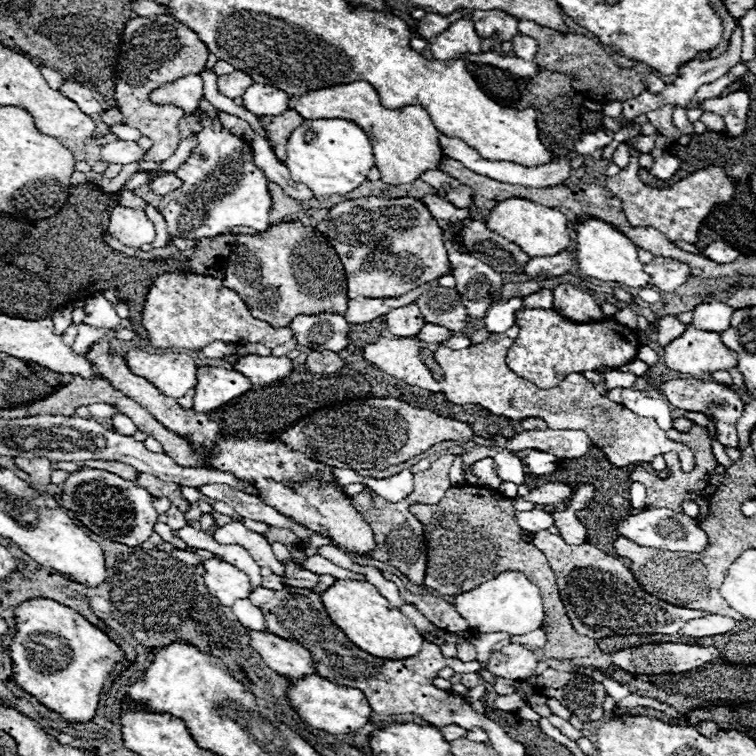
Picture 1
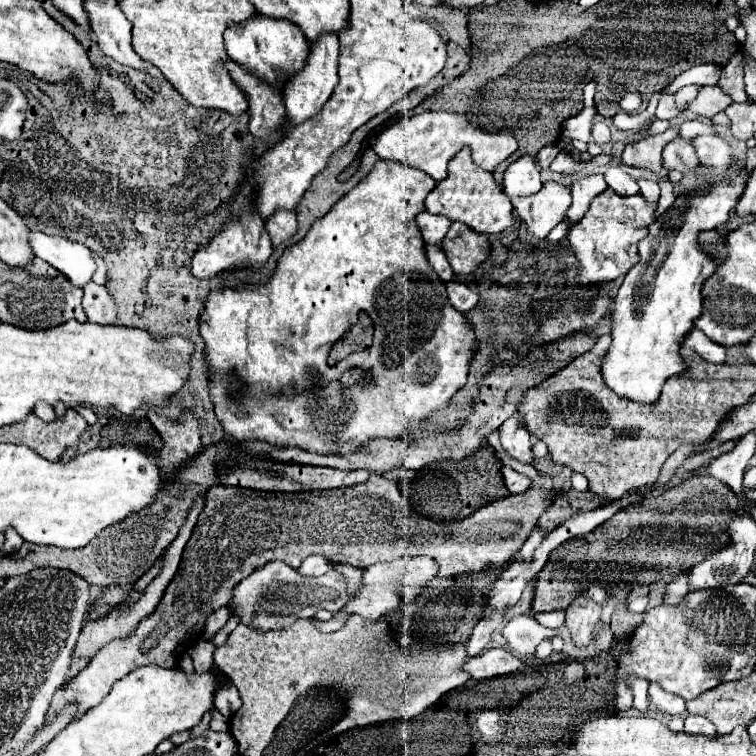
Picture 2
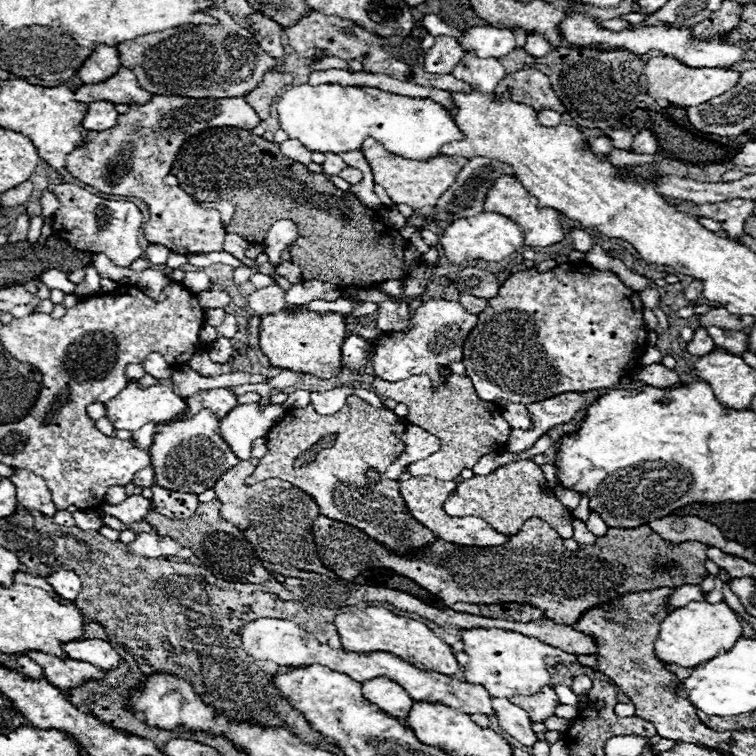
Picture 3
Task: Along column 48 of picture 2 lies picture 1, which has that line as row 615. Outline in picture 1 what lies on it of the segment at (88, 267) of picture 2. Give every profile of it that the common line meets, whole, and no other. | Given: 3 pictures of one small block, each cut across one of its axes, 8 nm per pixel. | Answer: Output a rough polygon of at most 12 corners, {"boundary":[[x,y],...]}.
{"boundary":[[248,598],[238,600],[232,612],[248,630],[268,632],[262,610]]}

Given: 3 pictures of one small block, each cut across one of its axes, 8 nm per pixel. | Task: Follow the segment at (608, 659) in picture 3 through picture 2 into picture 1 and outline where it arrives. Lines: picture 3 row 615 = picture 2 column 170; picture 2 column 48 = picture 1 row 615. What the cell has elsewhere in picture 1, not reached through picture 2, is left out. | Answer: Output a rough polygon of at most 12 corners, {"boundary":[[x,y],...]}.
{"boundary":[[702,616],[684,624],[680,636],[706,638],[736,626],[728,616]]}

